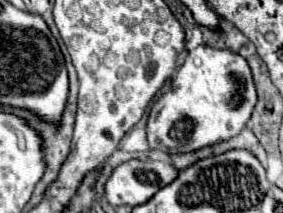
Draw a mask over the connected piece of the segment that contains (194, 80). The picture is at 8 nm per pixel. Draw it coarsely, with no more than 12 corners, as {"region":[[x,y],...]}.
{"region":[[202,44],[148,116],[150,148],[180,154],[240,134],[248,62]]}

